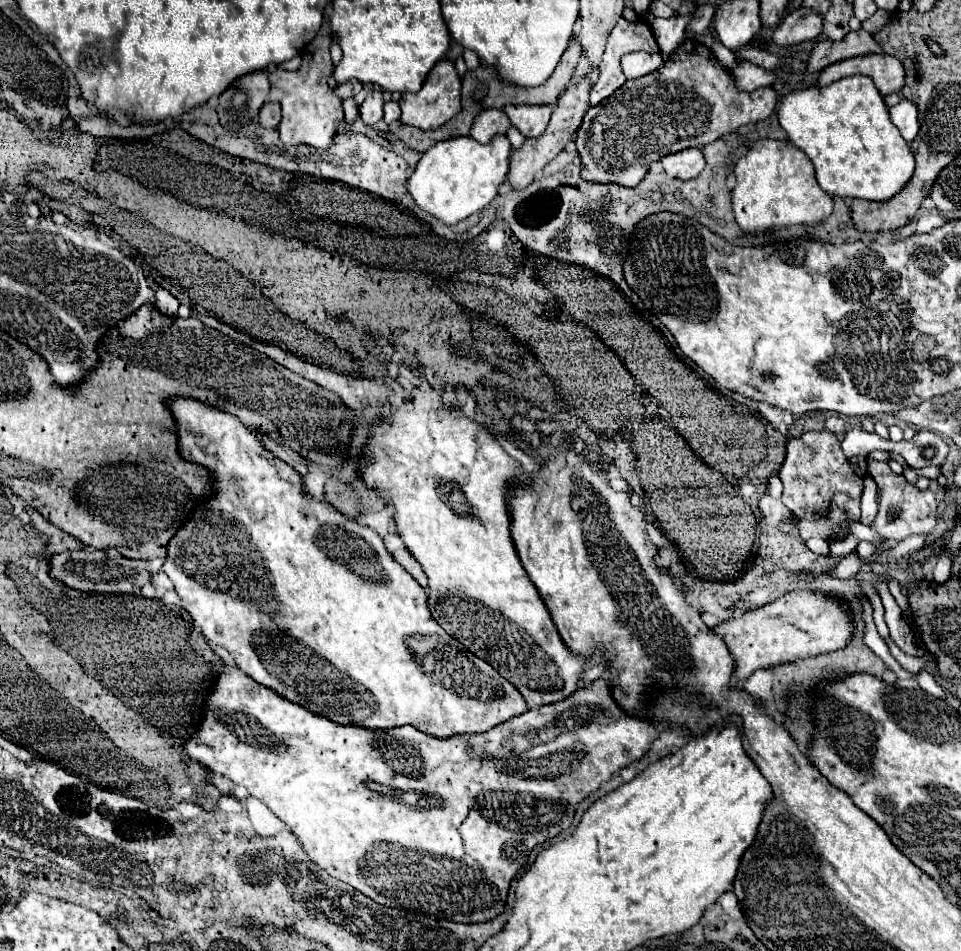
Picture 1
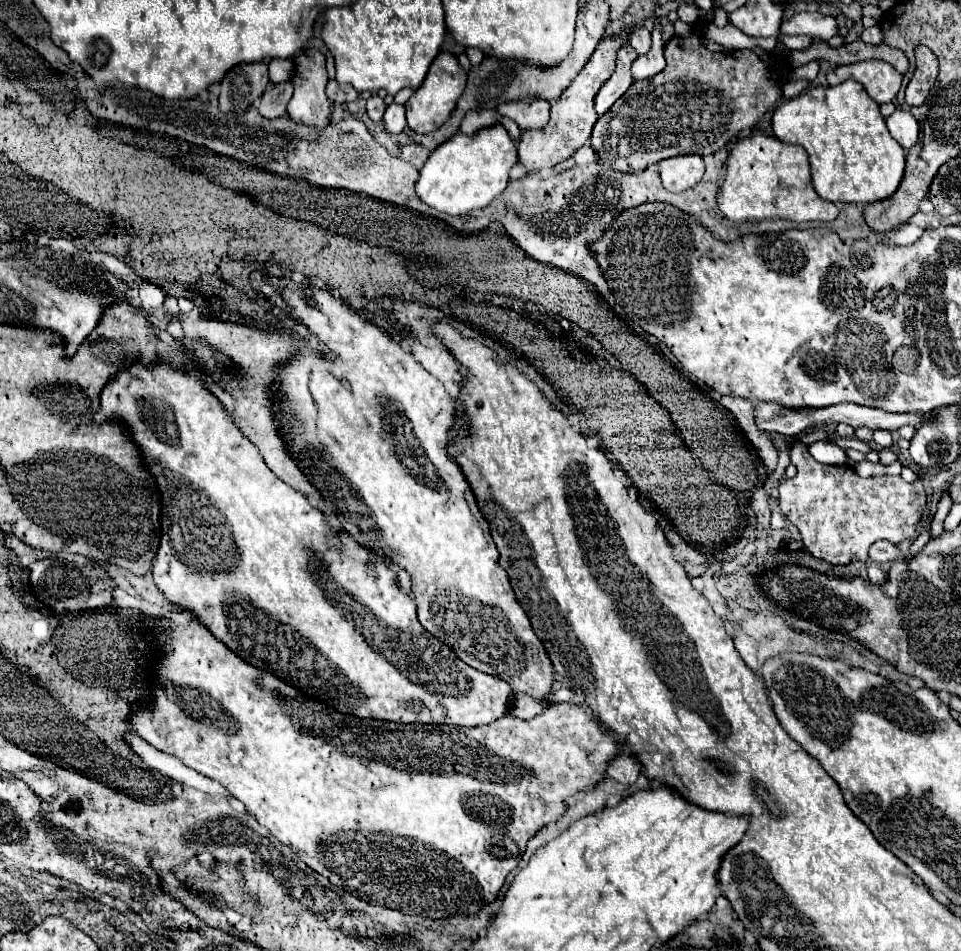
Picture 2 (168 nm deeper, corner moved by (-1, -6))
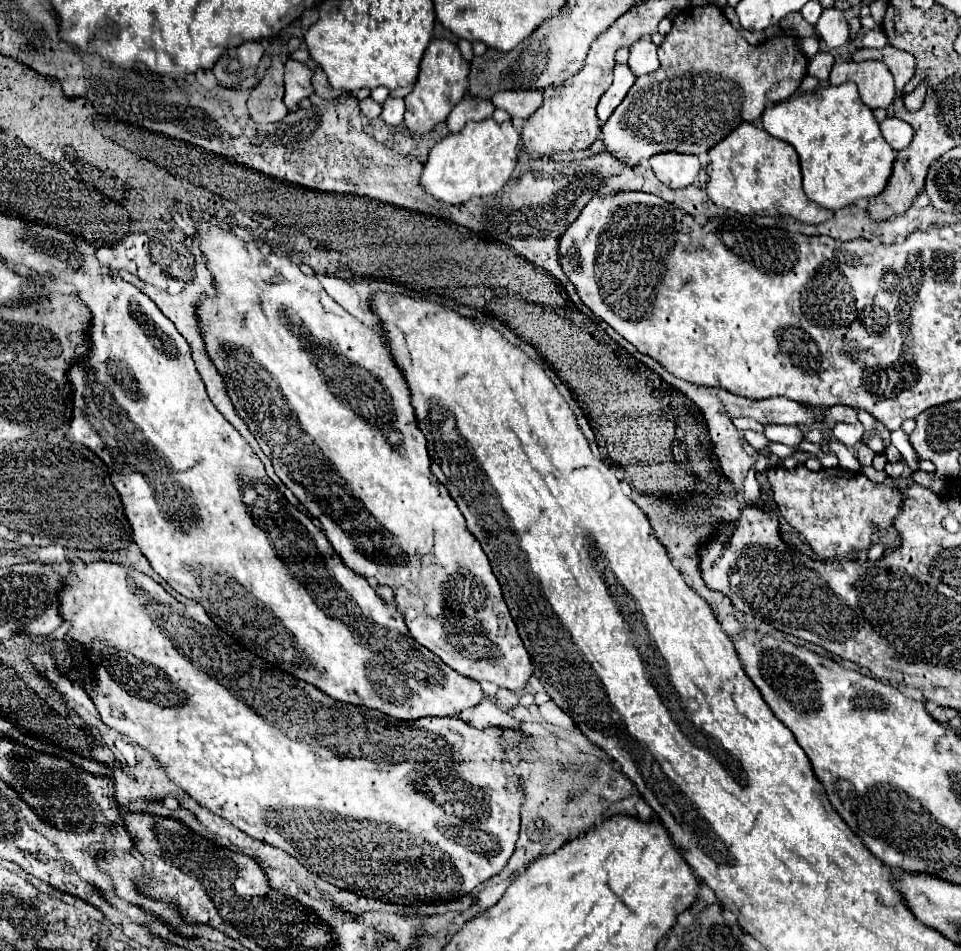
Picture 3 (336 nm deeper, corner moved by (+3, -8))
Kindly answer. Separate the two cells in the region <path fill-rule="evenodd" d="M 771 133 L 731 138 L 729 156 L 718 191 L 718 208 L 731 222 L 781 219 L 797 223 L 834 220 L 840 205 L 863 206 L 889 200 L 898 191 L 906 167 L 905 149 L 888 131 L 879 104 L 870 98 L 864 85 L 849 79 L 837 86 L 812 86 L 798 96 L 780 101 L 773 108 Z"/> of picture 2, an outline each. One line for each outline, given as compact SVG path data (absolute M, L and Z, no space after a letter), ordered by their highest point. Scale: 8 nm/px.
M849 79L837 86L812 86L795 98L780 101L773 110L771 133L786 144L804 147L810 161L812 185L823 200L863 206L889 200L898 191L906 167L905 149L888 131L879 104L870 98L861 82Z
M755 133L747 138L731 138L727 144L729 156L725 163L724 176L718 191L718 208L731 222L751 222L781 219L797 223L821 221L821 223L834 220L840 209L840 204L823 200L818 196L812 185L810 161L804 147L786 144L775 135Z

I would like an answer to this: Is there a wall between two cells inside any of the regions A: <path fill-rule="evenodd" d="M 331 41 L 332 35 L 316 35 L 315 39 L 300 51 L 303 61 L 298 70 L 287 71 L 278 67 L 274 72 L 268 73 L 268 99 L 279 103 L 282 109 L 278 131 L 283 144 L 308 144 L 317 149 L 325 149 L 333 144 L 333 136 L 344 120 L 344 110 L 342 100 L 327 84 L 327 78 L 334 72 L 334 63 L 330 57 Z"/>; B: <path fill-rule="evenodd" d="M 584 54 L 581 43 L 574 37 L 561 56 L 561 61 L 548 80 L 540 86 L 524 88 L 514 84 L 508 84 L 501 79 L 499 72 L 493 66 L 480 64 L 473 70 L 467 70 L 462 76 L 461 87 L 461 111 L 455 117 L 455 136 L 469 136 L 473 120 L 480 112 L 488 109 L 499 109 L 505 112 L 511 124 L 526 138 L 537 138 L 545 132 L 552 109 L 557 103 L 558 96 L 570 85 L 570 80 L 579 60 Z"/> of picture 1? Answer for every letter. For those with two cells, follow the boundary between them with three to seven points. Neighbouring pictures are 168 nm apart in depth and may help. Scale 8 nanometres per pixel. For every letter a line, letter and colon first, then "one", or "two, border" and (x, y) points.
A: one
B: two, border (552, 108), (545, 104), (509, 103), (501, 109)

